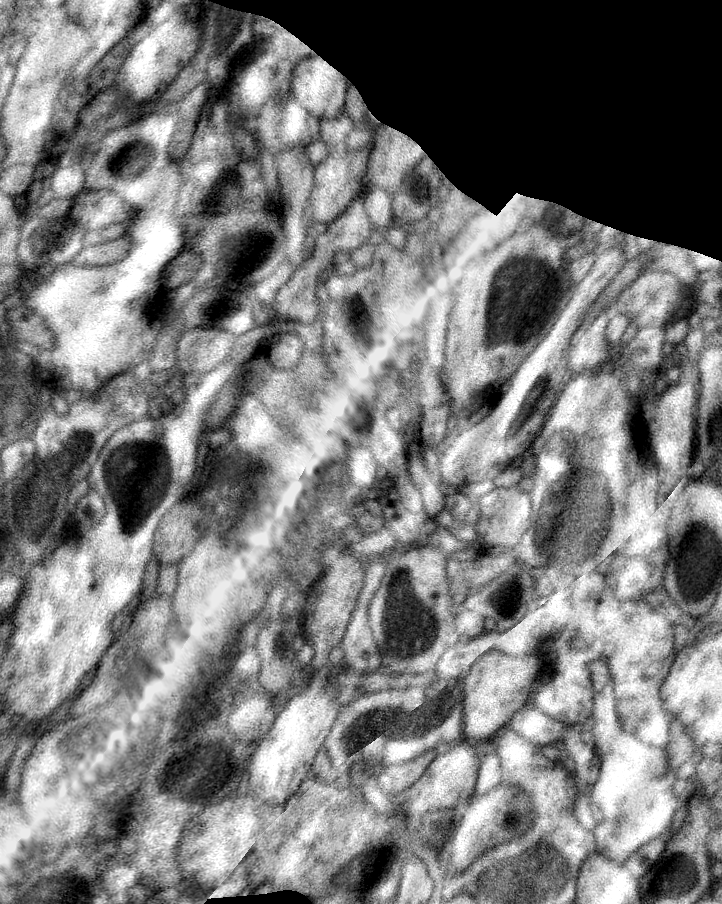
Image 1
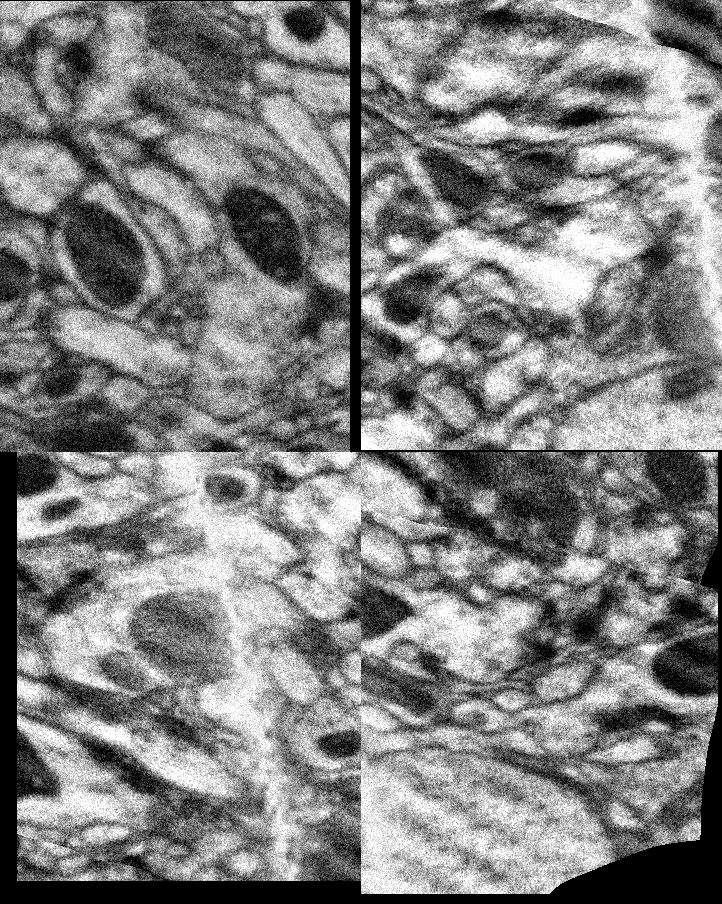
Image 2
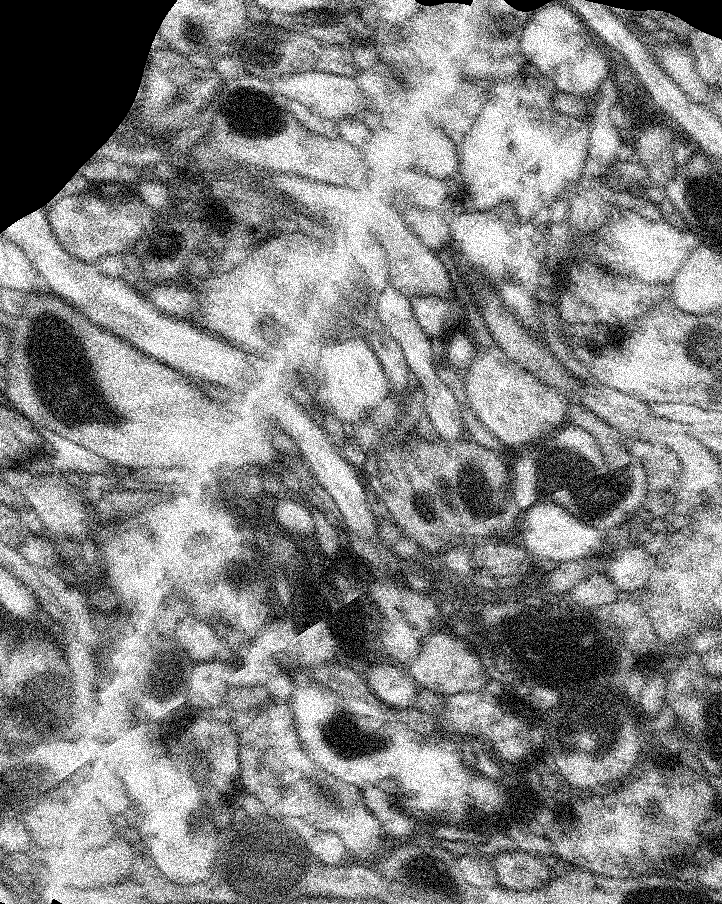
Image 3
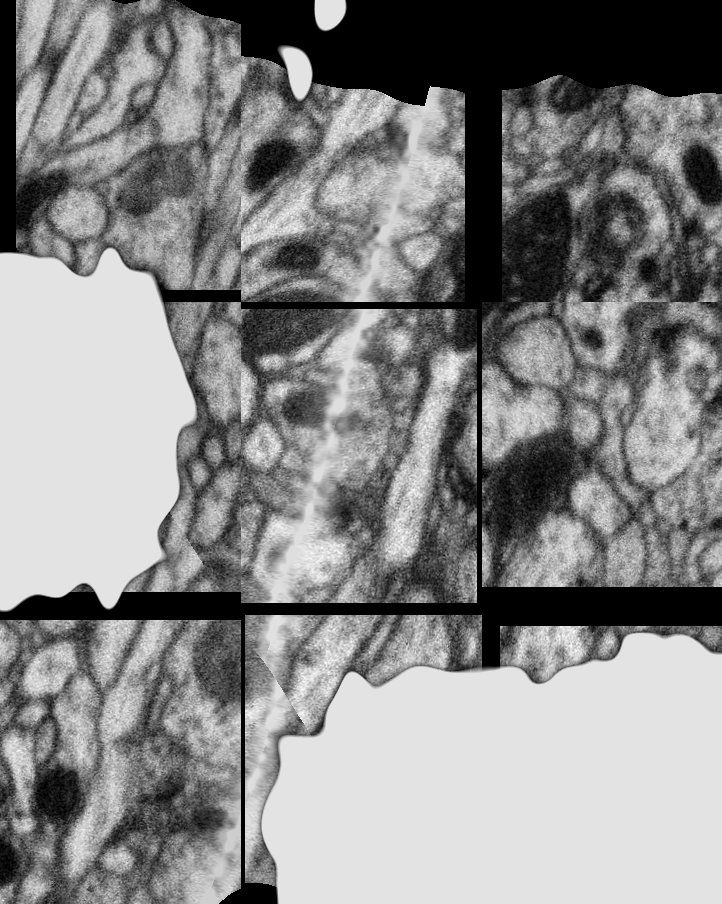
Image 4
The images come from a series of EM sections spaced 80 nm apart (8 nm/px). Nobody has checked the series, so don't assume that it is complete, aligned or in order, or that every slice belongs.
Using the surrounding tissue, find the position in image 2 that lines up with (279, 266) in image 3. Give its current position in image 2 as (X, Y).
(96, 608)

